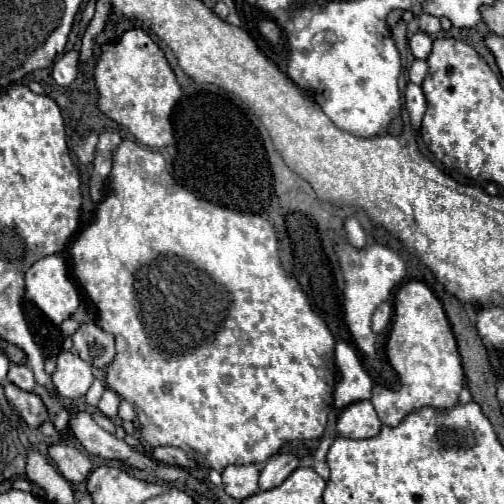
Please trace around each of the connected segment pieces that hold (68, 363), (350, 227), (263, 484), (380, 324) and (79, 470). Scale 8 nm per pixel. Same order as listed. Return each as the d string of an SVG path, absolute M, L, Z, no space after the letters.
M62 352L58 356L58 364L56 364L56 372L52 374L52 380L62 398L76 400L84 396L94 382L92 366L84 362L78 354Z
M348 218L348 220L346 220L344 232L346 232L346 236L348 236L348 242L350 242L354 248L366 248L366 234L364 234L364 230L360 228L360 224L358 224L356 218Z
M278 452L274 454L266 466L262 468L260 474L260 490L270 490L280 486L298 466L300 466L300 456L292 454L292 452Z
M386 300L372 314L372 330L374 330L374 334L380 334L382 330L386 330L388 324L390 324L390 320L392 320L392 302Z
M68 444L50 446L50 456L68 482L86 482L86 478L92 472L92 464L88 456L82 454L76 446L68 446Z

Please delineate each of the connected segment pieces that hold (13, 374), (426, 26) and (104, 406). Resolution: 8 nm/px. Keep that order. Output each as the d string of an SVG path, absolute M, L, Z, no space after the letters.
M16 364L10 366L8 382L16 384L18 388L22 388L22 390L26 390L26 392L32 392L34 386L36 386L34 376L32 376L32 370L30 370L28 366L16 366Z
M422 12L422 14L418 16L418 24L420 24L420 28L422 28L426 34L436 34L436 32L440 30L440 20L438 20L436 16L432 16L432 14L426 14L426 12Z
M106 388L104 394L102 394L102 398L100 398L98 410L100 410L102 414L106 414L108 418L114 420L114 418L118 416L118 404L120 404L120 396L118 396L114 390Z

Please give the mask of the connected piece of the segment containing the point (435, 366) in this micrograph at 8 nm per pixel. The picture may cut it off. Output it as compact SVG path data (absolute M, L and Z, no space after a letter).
M406 282L396 294L394 324L386 346L388 360L400 376L400 390L376 386L372 390L372 406L386 426L398 426L412 410L434 406L452 408L458 404L458 394L464 386L464 372L454 334L446 320L444 308L434 292L424 282Z

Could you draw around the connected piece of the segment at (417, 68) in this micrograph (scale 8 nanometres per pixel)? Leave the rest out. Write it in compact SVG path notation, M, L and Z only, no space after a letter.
M416 60L416 62L412 64L412 68L410 68L410 80L412 80L414 84L422 84L422 80L426 78L426 74L428 74L428 64L426 64L426 60Z

